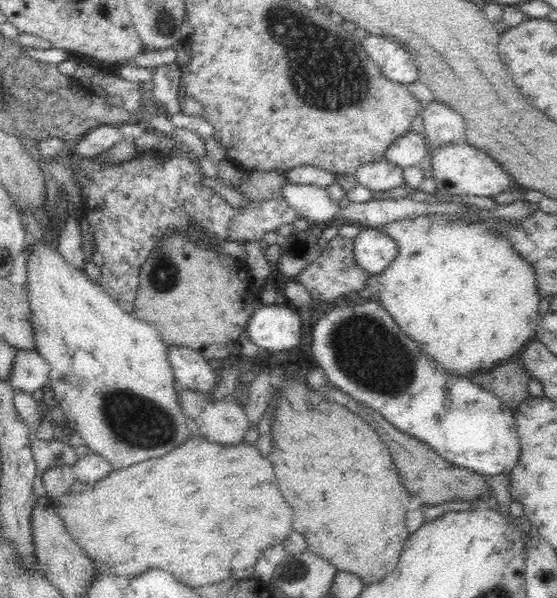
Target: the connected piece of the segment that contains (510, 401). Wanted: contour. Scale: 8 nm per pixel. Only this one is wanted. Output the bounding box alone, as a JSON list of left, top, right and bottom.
[470,358,531,409]

